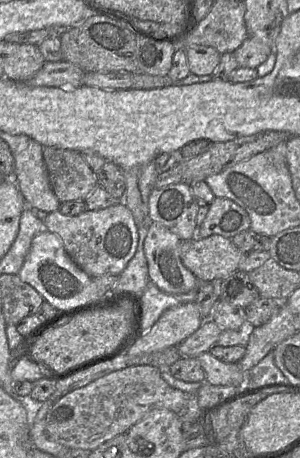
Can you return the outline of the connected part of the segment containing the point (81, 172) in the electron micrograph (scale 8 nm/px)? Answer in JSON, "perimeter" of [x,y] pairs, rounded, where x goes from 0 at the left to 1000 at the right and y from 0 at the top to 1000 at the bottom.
{"perimeter":[[[143,321],[143,347],[167,406],[200,443],[283,439],[287,430],[323,404],[317,376],[293,362],[260,330],[190,321]]]}

